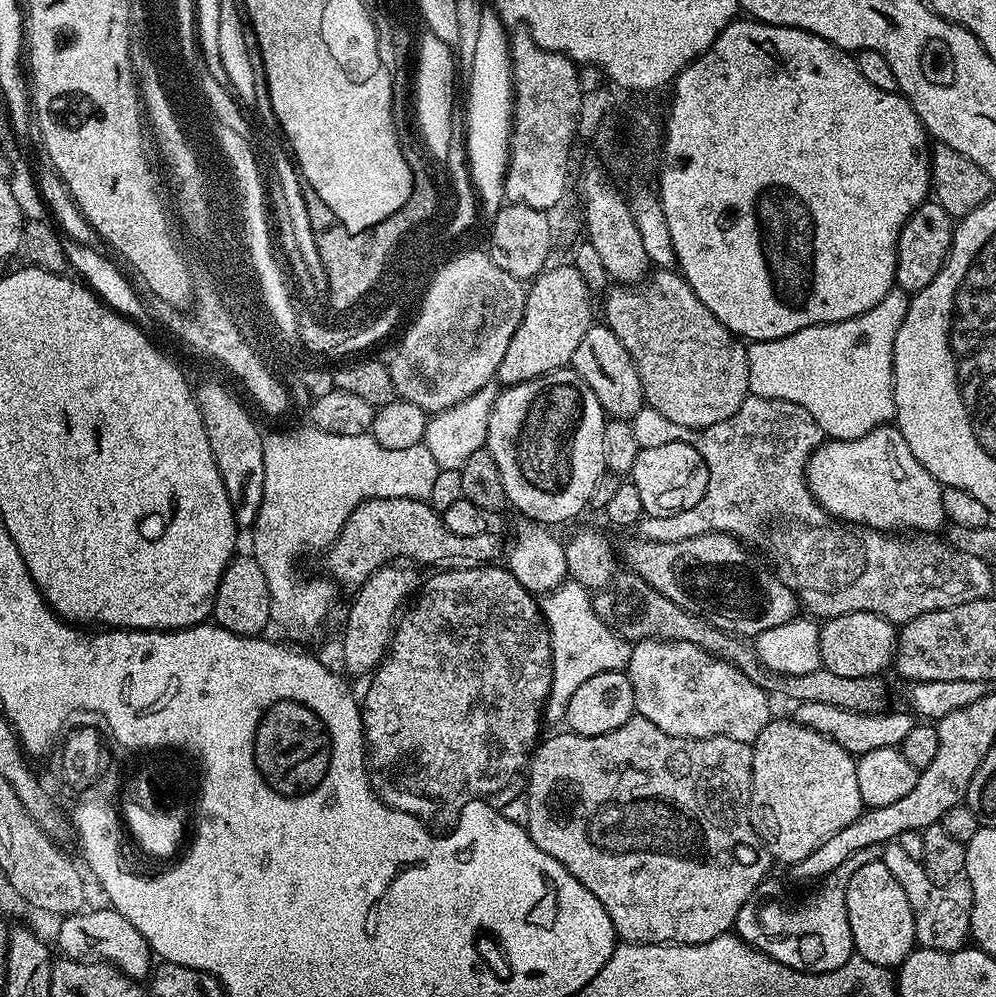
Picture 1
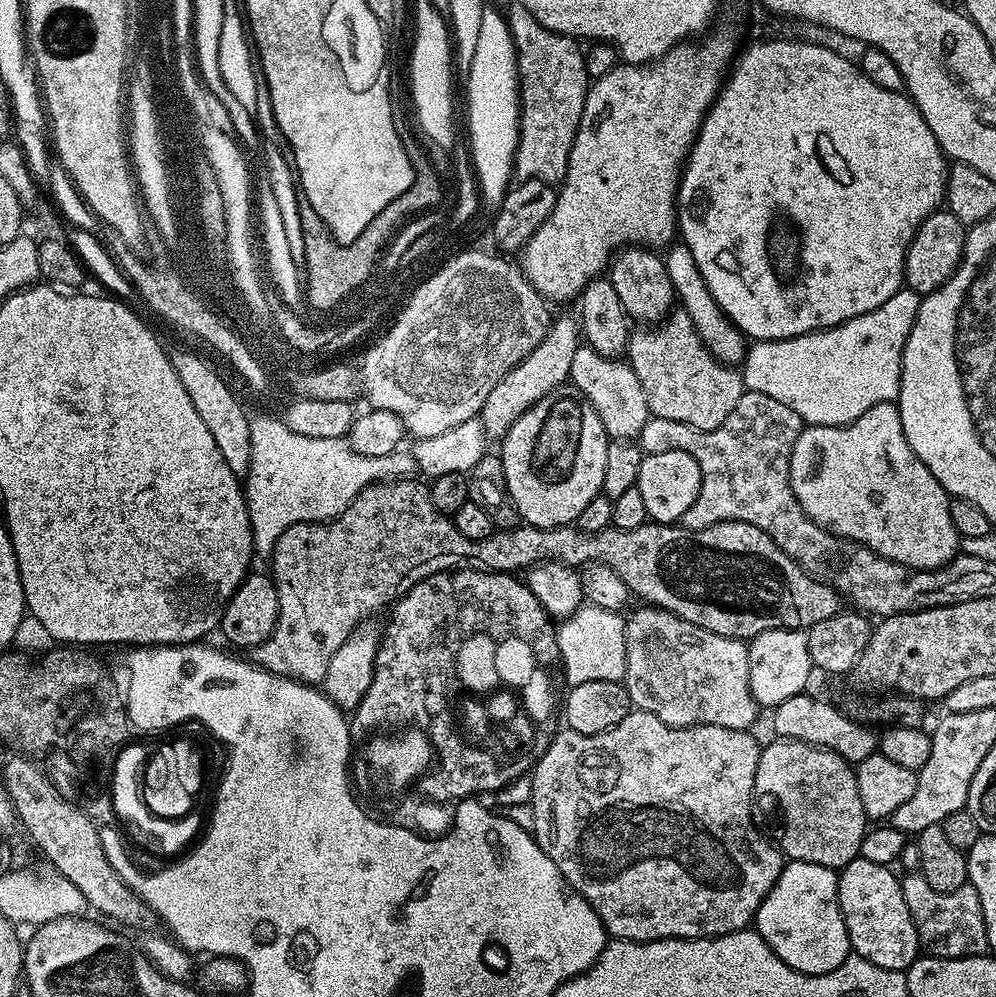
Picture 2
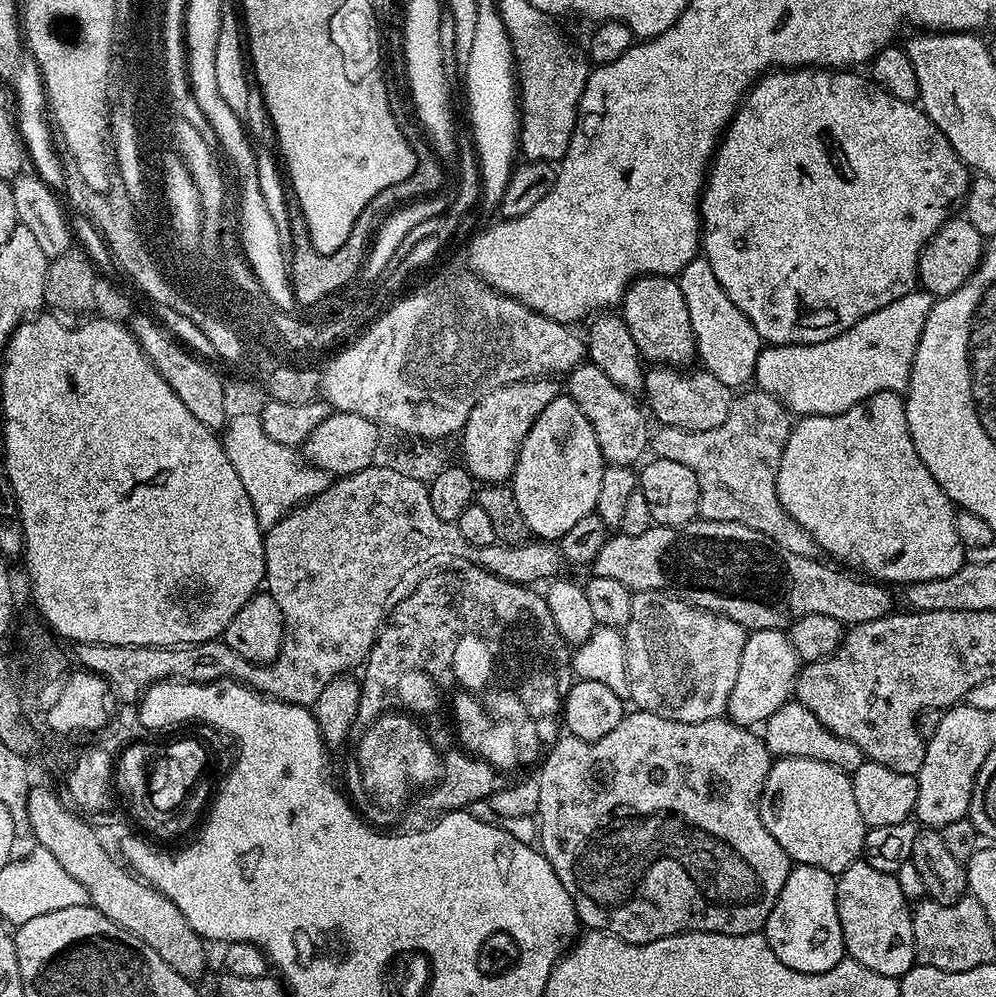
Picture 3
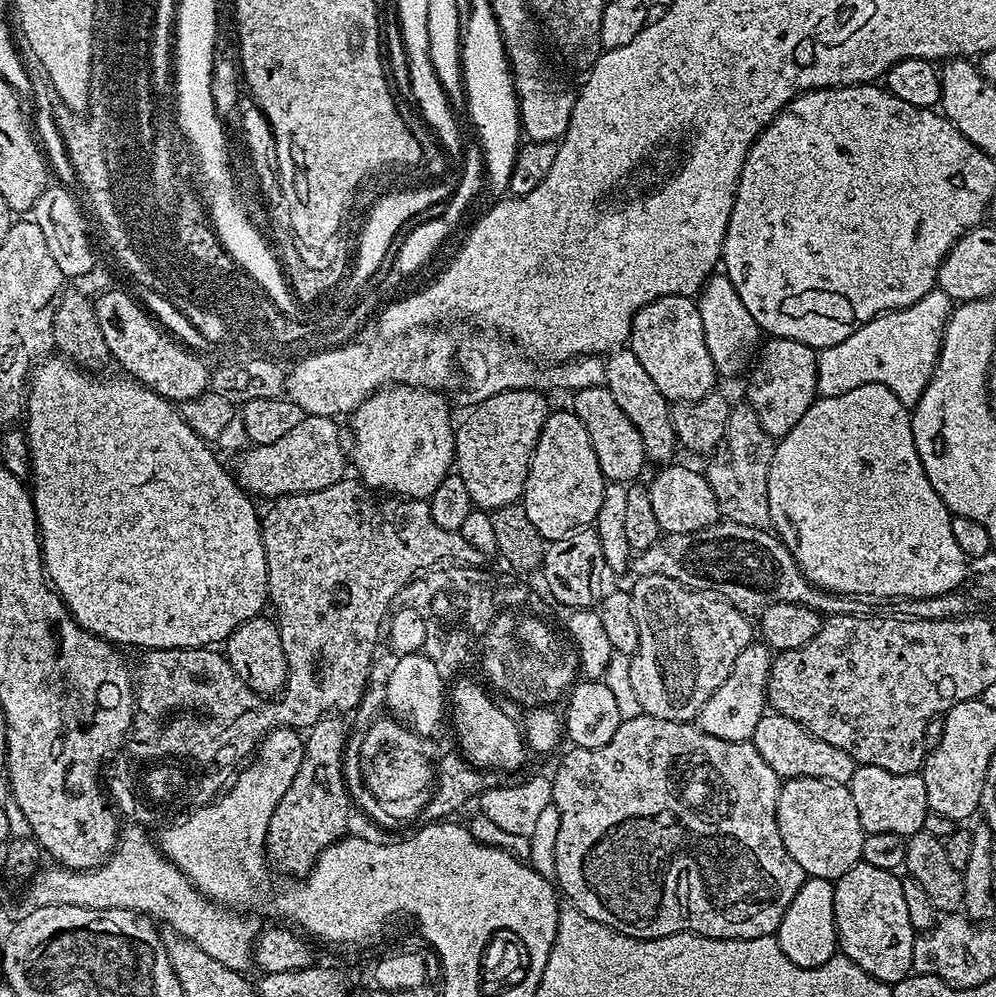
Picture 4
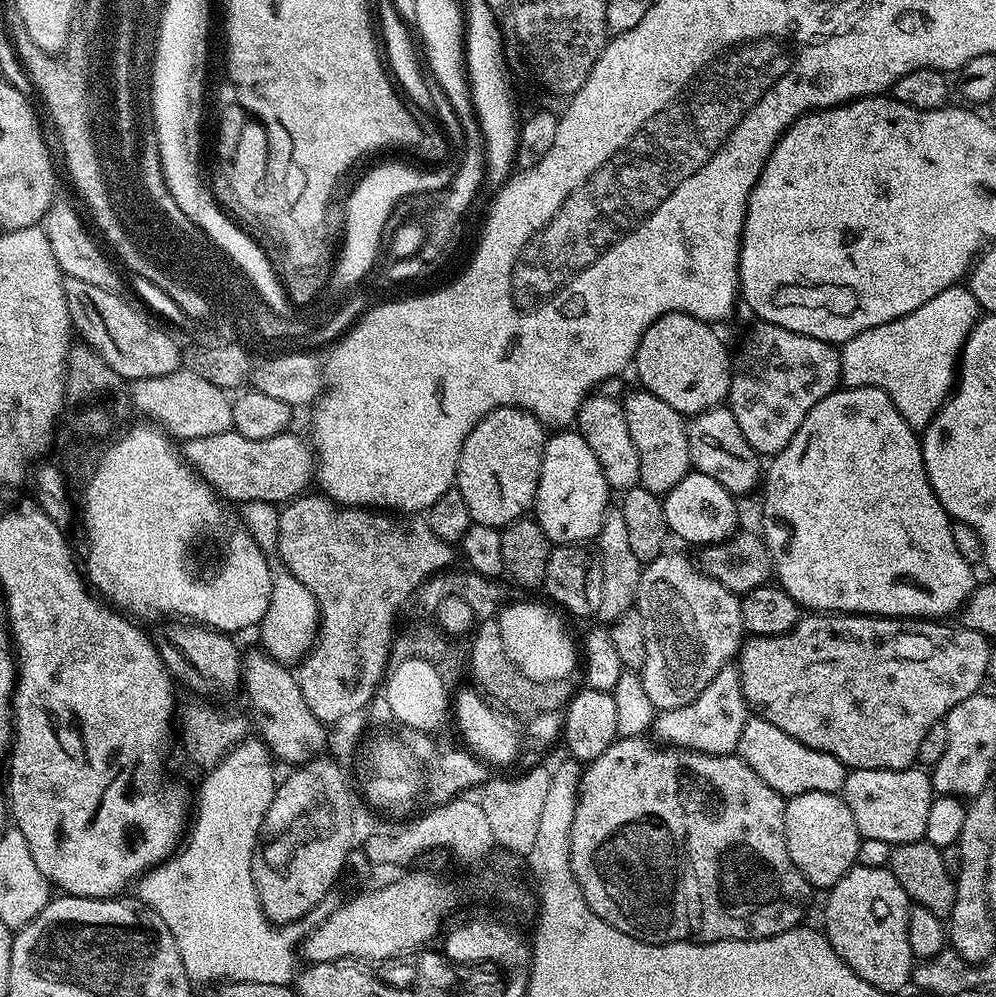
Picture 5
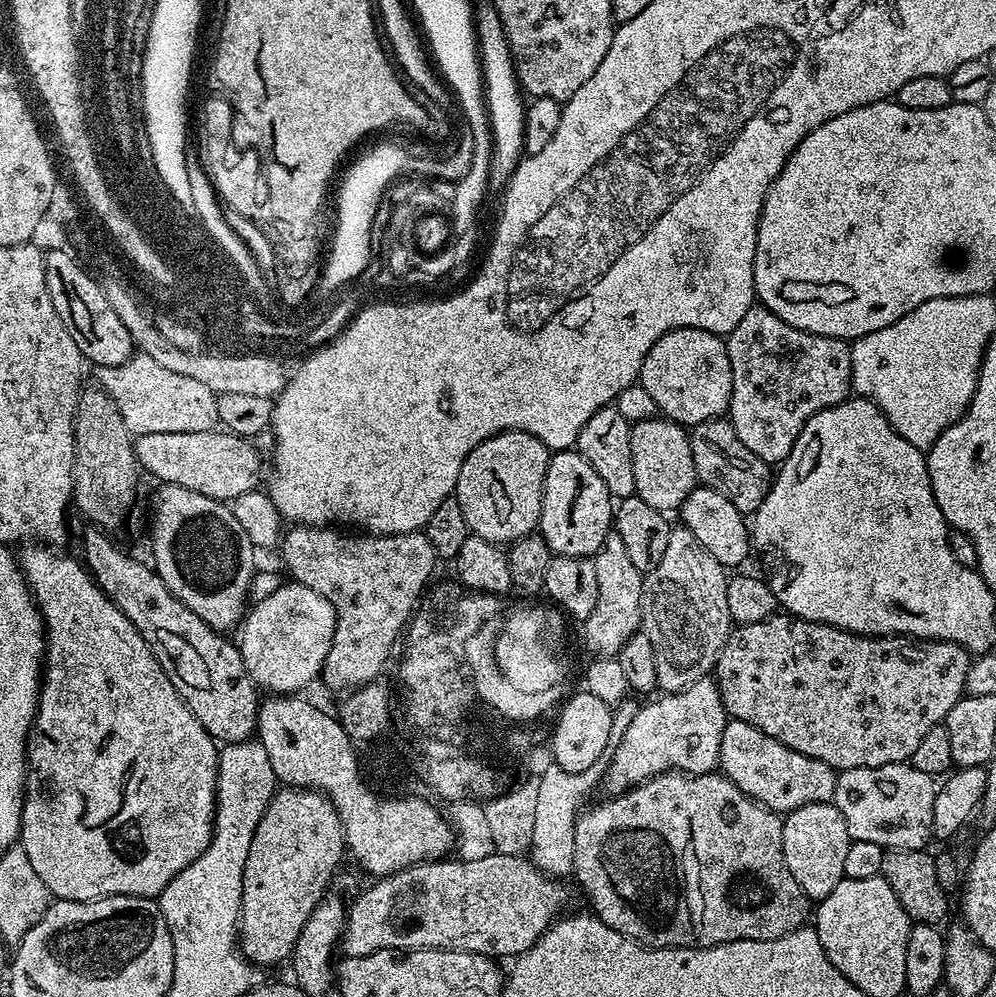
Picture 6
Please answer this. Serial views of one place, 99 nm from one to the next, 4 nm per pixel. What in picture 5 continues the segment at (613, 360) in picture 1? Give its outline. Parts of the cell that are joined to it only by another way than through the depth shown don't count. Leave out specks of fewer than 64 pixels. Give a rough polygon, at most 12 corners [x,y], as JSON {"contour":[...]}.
{"contour":[[599,394],[574,424],[613,493],[639,485],[624,406]]}

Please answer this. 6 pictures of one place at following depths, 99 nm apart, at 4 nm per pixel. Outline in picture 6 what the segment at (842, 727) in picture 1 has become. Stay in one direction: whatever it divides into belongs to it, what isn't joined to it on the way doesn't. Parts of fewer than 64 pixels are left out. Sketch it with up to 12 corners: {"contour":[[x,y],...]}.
{"contour":[[750,722],[722,730],[719,771],[787,814],[827,804],[837,769]]}

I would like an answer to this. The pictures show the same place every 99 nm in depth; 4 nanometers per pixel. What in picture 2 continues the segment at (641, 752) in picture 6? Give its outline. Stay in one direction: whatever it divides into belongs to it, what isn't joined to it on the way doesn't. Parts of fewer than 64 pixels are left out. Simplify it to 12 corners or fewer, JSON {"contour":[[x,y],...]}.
{"contour":[[766,630],[747,641],[750,690],[771,710],[814,675],[808,633]]}

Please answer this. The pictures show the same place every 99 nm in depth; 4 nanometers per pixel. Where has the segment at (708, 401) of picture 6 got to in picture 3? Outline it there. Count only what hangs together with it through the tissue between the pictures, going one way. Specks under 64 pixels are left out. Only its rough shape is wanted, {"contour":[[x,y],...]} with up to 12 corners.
{"contour":[[640,276],[622,315],[649,365],[697,359],[679,282]]}

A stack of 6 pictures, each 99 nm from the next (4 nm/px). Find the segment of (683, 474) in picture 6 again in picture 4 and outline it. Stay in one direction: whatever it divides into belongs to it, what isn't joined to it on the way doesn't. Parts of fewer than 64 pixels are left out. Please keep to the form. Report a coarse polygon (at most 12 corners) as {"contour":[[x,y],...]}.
{"contour":[[631,347],[607,353],[604,387],[642,434],[645,457],[678,452],[672,404]]}

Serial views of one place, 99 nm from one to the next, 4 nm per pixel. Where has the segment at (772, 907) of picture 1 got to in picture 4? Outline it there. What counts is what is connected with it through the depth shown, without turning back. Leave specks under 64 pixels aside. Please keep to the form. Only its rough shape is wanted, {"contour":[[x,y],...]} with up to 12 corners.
{"contour":[[805,879],[774,935],[790,962],[837,955],[833,881]]}

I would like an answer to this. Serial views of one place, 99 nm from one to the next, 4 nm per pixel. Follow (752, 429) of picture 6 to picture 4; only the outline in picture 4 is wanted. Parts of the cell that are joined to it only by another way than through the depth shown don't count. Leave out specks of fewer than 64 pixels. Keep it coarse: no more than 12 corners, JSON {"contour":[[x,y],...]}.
{"contour":[[772,338],[747,373],[766,434],[798,426],[818,398],[817,349]]}

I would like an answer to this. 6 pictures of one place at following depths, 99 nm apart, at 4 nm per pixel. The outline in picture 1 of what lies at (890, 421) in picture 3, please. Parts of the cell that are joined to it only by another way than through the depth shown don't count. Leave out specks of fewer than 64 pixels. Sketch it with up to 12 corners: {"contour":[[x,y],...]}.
{"contour":[[899,430],[808,459],[832,515],[885,534],[945,527],[944,488]]}

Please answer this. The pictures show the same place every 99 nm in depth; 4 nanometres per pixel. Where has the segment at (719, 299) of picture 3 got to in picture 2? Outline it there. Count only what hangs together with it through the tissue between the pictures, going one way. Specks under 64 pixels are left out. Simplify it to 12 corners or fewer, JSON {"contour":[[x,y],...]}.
{"contour":[[689,248],[664,265],[681,309],[713,357],[729,366],[746,340],[710,294]]}

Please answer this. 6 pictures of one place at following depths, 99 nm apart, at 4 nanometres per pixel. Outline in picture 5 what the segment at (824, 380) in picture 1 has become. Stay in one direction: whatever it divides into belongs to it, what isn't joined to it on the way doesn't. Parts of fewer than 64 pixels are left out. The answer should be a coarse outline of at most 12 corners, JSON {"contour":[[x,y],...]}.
{"contour":[[967,286],[840,348],[846,388],[890,394],[917,430],[980,319]]}

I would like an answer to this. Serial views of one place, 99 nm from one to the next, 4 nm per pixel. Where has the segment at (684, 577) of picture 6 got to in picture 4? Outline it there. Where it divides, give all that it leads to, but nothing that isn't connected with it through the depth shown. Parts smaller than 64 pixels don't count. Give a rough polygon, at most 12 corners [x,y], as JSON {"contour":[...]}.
{"contour":[[630,591],[643,715],[695,721],[753,643],[715,592]]}

